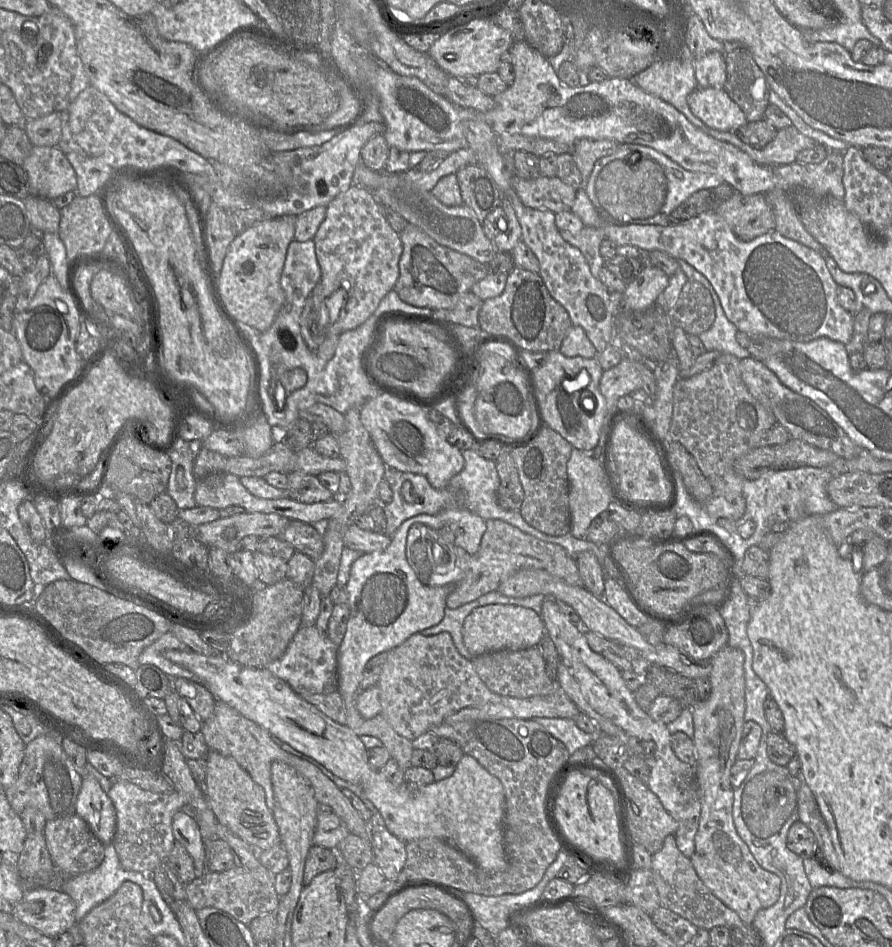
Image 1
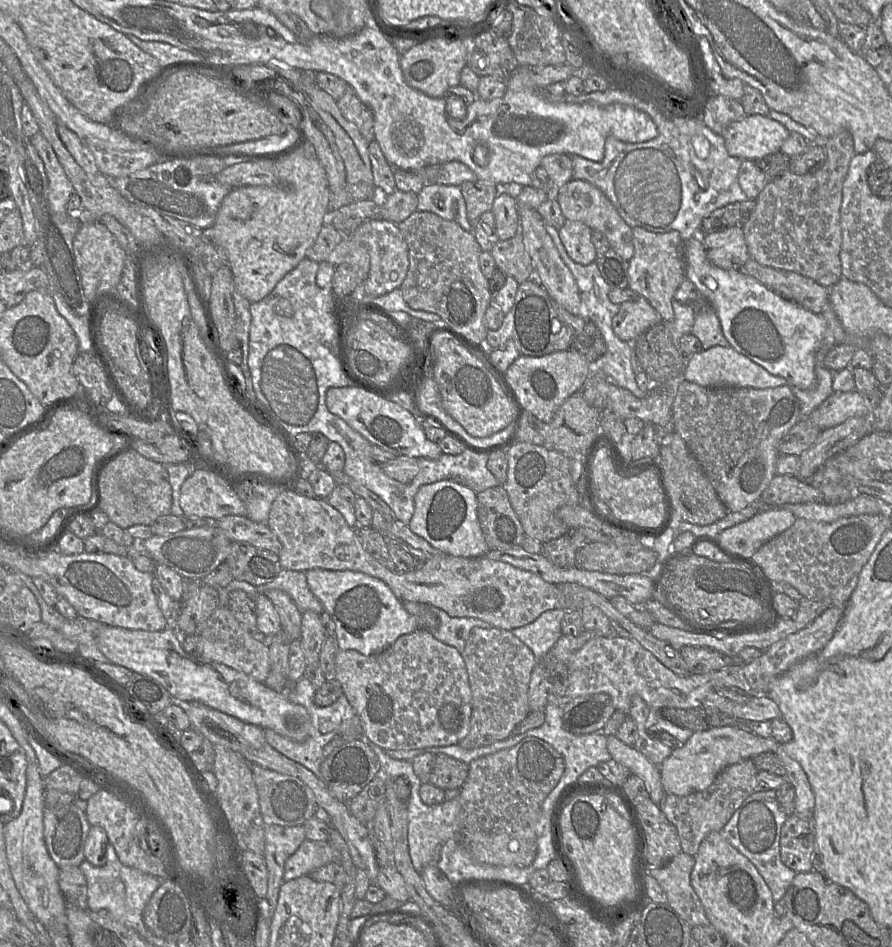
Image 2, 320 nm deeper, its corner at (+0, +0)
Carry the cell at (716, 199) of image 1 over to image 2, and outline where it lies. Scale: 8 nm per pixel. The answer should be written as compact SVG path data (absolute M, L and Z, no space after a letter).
M748 199L715 209L702 220L699 235L721 231L728 227L742 226L748 220L754 206L755 200Z

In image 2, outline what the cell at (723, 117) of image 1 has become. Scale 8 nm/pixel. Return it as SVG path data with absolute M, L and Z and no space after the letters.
M755 114L731 123L722 137L730 156L755 161L779 151L789 134L781 123Z

